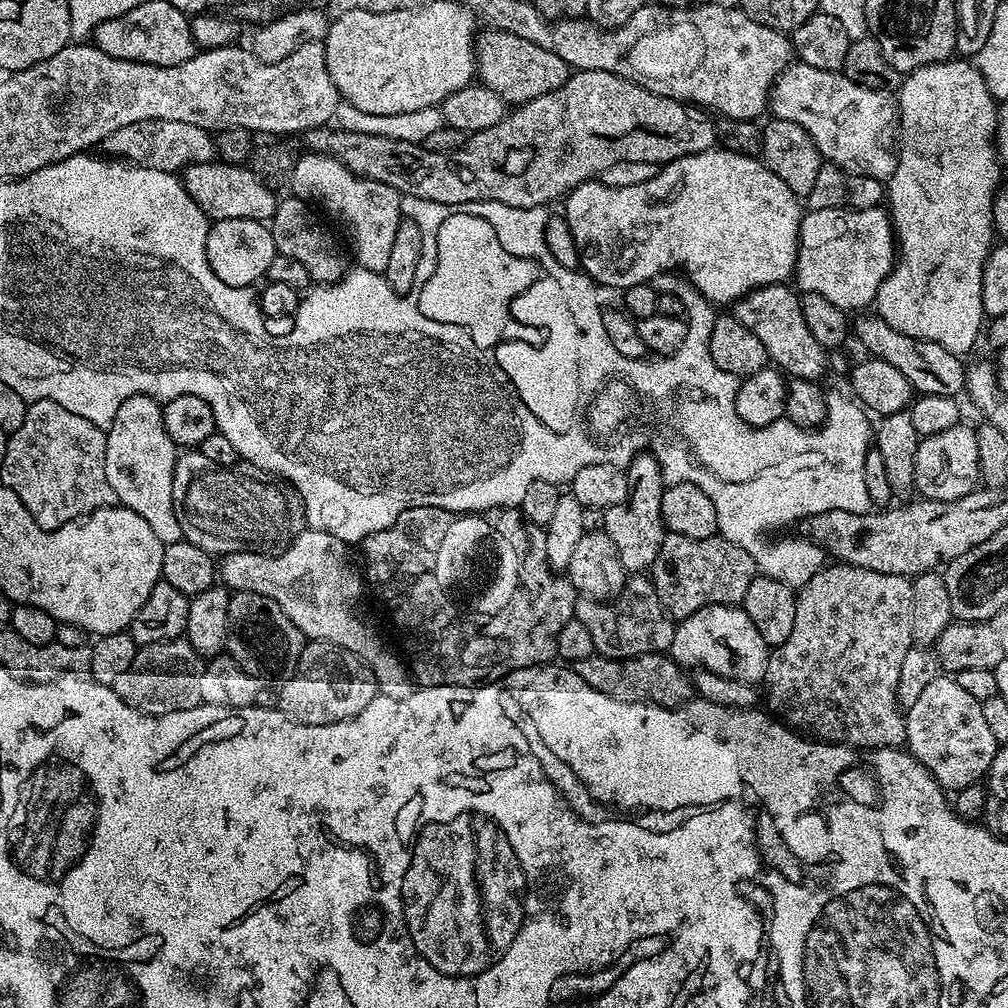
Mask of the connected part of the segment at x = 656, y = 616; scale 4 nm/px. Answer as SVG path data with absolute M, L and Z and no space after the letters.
M644 574L629 575L619 596L611 600L591 600L588 596L580 596L574 619L586 626L590 638L594 638L596 652L615 660L655 652L667 653L674 642L676 624L662 606L651 579Z

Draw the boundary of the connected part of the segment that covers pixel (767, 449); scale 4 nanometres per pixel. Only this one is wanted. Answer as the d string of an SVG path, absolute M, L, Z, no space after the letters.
M855 399L840 400L829 407L823 424L815 430L801 428L791 420L783 418L774 421L764 428L756 428L756 436L752 436L752 452L744 452L744 456L752 456L756 460L754 478L742 485L711 486L705 491L706 498L714 502L714 514L718 514L716 530L725 536L734 546L742 546L756 559L761 576L769 576L793 590L799 590L818 574L826 564L826 553L823 548L813 544L807 538L800 540L767 540L764 535L775 528L784 528L787 524L803 521L814 514L822 514L830 510L846 510L847 512L867 512L870 505L866 494L866 482L862 478L862 462L870 447L869 413Z

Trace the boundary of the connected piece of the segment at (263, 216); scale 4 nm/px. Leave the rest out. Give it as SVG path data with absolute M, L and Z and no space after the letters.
M223 162L195 164L184 169L182 179L184 189L191 194L194 202L198 202L198 206L207 214L209 221L246 218L268 222L276 213L278 196L272 193L275 191L269 185L255 176L251 167Z

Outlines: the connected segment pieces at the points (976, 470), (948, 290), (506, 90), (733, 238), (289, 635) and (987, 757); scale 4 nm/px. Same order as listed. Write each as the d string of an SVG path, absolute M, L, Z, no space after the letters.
M963 423L955 424L940 434L921 439L914 454L914 488L925 500L950 502L976 491L981 483L980 463L976 461L976 434Z
M964 58L943 60L940 64L922 66L918 70L907 73L903 77L898 93L900 106L900 135L898 137L898 155L896 157L896 169L894 174L886 181L886 208L892 217L892 231L898 245L896 263L893 264L890 274L878 286L878 294L874 301L875 315L882 317L890 327L906 334L910 338L922 338L933 340L946 350L950 350L956 356L967 357L967 352L976 344L976 339L981 339L982 329L986 324L984 307L982 306L982 274L984 263L988 260L989 253L994 248L994 225L992 223L992 207L996 190L1002 183L1000 167L1002 161L998 155L996 146L996 125L998 123L998 101L990 94L982 74L976 69L975 63Z
M484 30L474 41L476 53L475 75L479 83L501 96L505 105L519 106L527 100L538 98L550 90L558 90L568 81L570 69L558 54L550 54L550 50L542 50L542 46L534 46L534 42L526 42L526 38L518 38L518 34L506 34L495 30Z
M717 146L710 150L702 150L698 154L686 154L682 158L674 158L669 164L663 165L657 171L654 178L642 182L639 186L622 186L621 188L611 188L600 183L599 179L587 180L580 184L573 192L563 197L562 215L568 223L570 234L576 243L576 250L580 254L580 268L584 275L589 276L597 285L605 284L608 288L623 290L630 286L647 284L656 275L663 272L675 273L679 270L689 283L693 285L714 306L720 304L735 305L747 292L753 292L756 288L770 286L771 284L788 284L793 279L796 270L796 251L800 245L800 222L802 219L802 200L770 170L763 159L754 156L743 156L737 152L732 152L723 146Z
M253 592L231 593L226 652L227 655L234 658L234 662L238 662L238 666L242 666L242 670L246 670L246 674L255 676L261 682L267 682L267 680L283 682L287 680L296 672L305 643L306 638L300 633L298 626L294 626L294 622L290 622L290 618L286 618L286 614L280 609L278 602Z
M948 674L930 682L918 702L906 710L907 751L945 790L965 788L983 781L994 762L998 741L982 715L982 703L975 700Z

